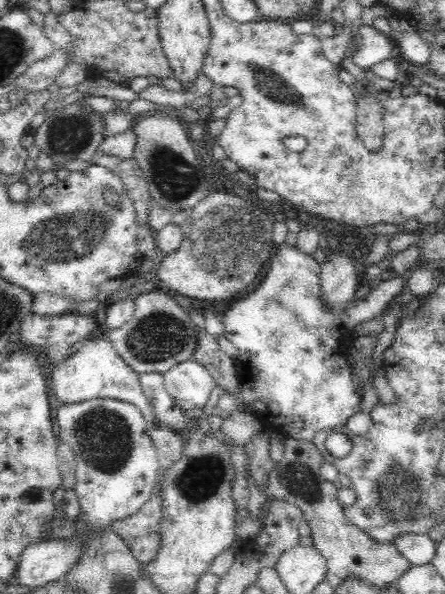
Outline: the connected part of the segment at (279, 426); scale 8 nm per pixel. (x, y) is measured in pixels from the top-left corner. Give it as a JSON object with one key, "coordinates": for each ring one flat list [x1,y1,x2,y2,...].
{"coordinates":[[287,242,279,244,277,250,271,251,271,263,269,263,269,269,267,274,263,277,263,281,255,287,251,287,246,292,243,292,240,296,236,296,233,301,231,301,231,307,222,311,222,322,224,327,224,334,227,337,227,340,237,349,237,361,236,369,239,378,239,385,237,385,237,391,227,391,224,387,216,385,203,408,203,412,208,417,218,417,223,421,232,411,239,412,241,410,249,410,249,413,252,413,259,420,259,423,262,425,264,430,269,428,273,429,273,432,281,432,285,434,285,437,293,438,296,440,301,440,304,442,313,442,315,434,321,430,332,430,337,425,345,425,347,420,355,415,360,409,359,404,361,398,359,398,356,393,354,384,351,379,351,370,349,370,349,361,347,359,346,352,343,352,343,344,345,336,349,334,356,325,363,323,364,321,369,321,370,319,381,317,385,312,387,312,387,307,389,309,389,303,397,297,402,291,406,290,406,278,403,276,397,275,388,275,386,274,384,278,378,280,373,289,366,293,363,298,353,297,347,307,341,311,341,313,335,313,330,309,330,307,324,302,321,293,321,280,320,280,320,271,321,263,315,258,315,256,309,255,308,253,303,253,296,245,289,245]]}

